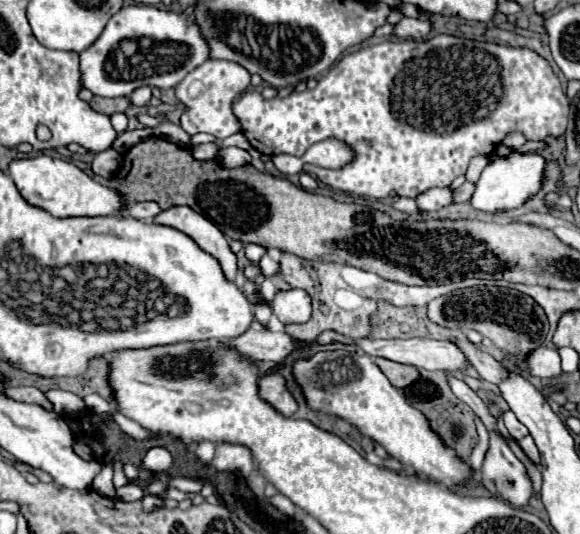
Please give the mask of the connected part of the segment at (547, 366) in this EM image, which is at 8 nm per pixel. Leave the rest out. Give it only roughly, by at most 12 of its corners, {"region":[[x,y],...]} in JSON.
{"region":[[538,347],[528,359],[528,371],[536,377],[562,375],[556,347]]}

